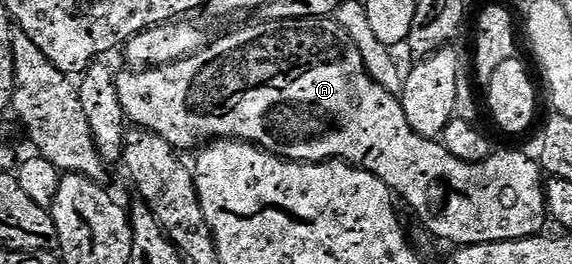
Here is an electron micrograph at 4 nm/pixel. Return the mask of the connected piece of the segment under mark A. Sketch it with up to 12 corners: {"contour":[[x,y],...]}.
{"contour":[[333,17],[126,68],[137,129],[346,162],[455,247],[529,240],[544,171],[420,136]]}

